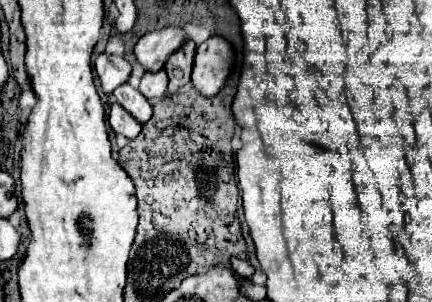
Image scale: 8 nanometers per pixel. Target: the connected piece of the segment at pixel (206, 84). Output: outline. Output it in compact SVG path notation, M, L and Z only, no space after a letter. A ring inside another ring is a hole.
M209 37L197 45L191 83L203 97L213 97L225 85L233 67L233 47L223 37Z

